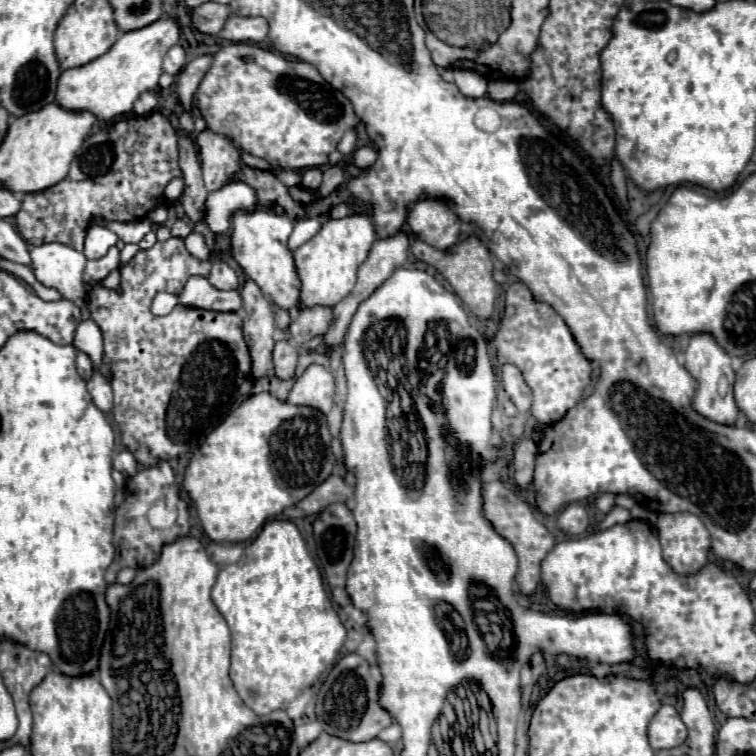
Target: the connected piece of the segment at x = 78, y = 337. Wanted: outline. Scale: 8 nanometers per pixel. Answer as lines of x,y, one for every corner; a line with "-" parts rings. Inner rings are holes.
88,319
88,321
82,321
76,329
76,335
74,335
74,347
78,351
84,351
92,363
94,363
94,369
98,369
102,365
102,331
100,327

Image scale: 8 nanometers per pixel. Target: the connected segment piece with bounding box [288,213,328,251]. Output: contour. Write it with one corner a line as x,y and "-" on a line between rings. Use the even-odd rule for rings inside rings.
320,213
316,217
308,217
308,219
298,219
294,223
294,231
290,235
288,247
292,251
296,251
300,245
304,245
308,239
312,239
326,221
328,221
328,213

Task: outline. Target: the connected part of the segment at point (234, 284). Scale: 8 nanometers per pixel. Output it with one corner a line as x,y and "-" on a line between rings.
214,261
214,263
212,263
212,271
210,271
210,275
208,275
208,281
210,281
214,287
222,289
222,291
238,289
238,285
240,285
236,271
234,271
228,263
224,263
224,261

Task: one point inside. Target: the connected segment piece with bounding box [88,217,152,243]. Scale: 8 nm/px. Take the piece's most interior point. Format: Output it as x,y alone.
129,231

